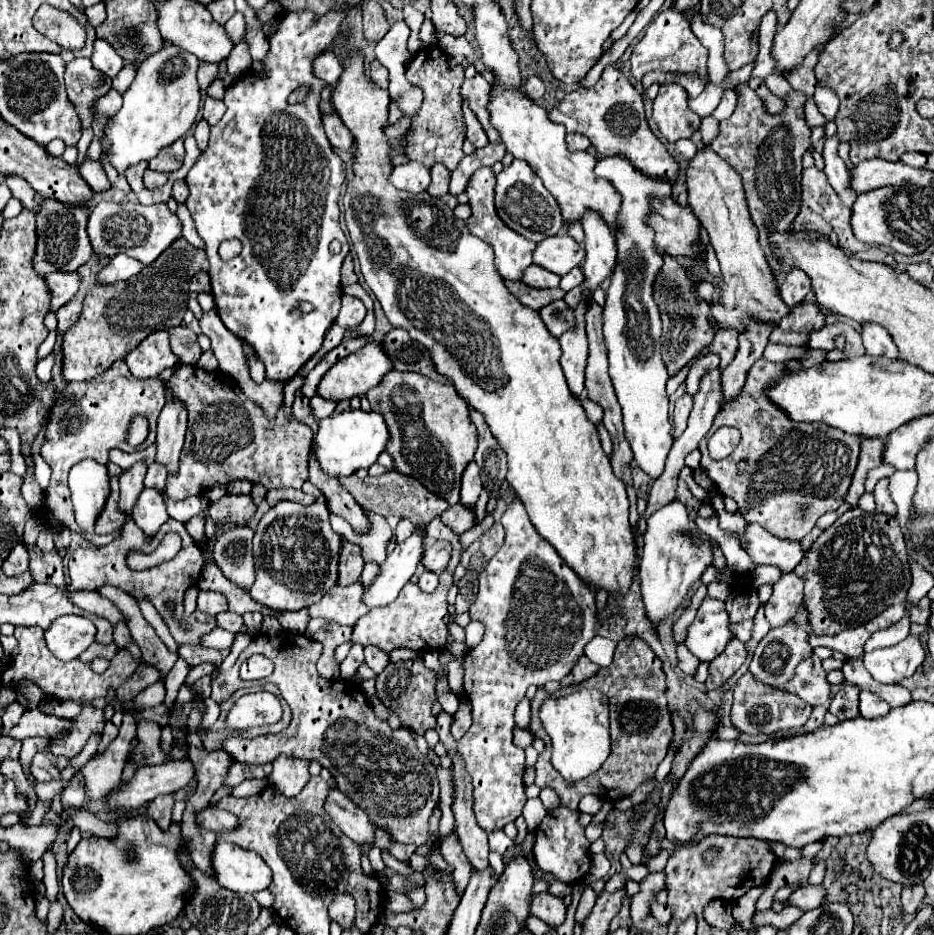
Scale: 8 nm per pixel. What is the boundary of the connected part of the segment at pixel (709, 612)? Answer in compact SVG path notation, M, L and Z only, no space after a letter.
M706 596L698 606L694 622L688 628L684 640L686 648L700 662L712 662L722 654L730 640L732 634L728 628L728 612L724 608L724 602Z

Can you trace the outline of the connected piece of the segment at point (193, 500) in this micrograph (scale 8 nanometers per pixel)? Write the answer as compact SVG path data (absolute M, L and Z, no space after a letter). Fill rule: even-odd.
M164 494L164 501L169 517L180 522L187 522L190 518L207 511L208 498L204 494L188 497L181 501L174 501Z

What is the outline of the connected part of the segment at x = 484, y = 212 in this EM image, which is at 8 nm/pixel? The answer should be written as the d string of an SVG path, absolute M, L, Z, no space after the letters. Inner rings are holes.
M486 168L478 170L474 174L474 178L470 180L470 186L466 188L466 194L470 196L470 208L472 208L468 228L474 236L478 236L480 240L488 242L494 248L496 266L498 266L504 280L522 280L524 270L532 264L532 252L534 252L536 244L522 238L520 234L514 234L514 230L510 230L504 222L500 222L500 218L494 210L494 182L496 182L496 174Z

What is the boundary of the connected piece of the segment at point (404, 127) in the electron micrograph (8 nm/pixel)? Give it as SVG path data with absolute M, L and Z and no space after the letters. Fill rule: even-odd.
M402 117L394 125L388 126L388 128L384 130L384 134L386 134L386 136L388 136L390 140L396 140L396 138L404 136L404 134L406 134L410 127L411 119Z

